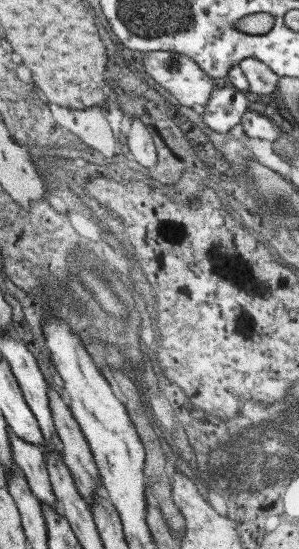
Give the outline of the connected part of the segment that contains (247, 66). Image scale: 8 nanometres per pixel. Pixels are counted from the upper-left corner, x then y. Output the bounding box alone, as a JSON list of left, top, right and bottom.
[238,57,278,97]

